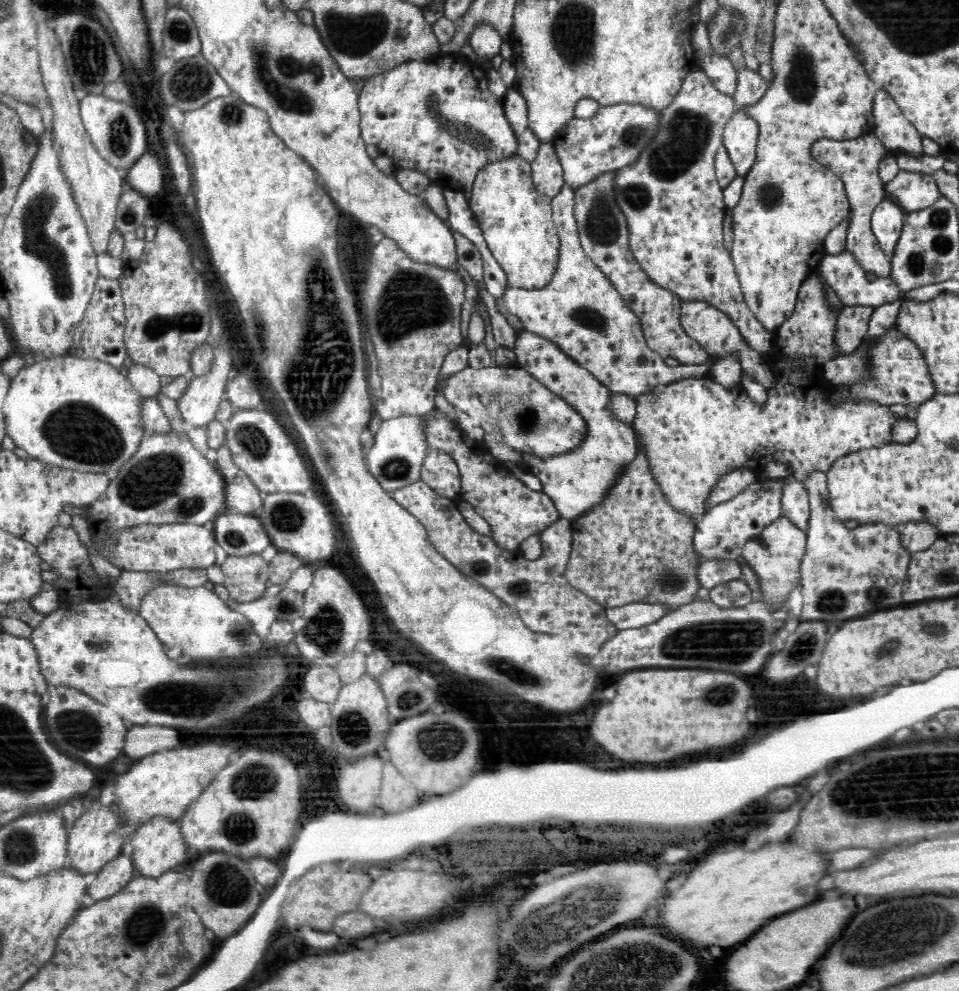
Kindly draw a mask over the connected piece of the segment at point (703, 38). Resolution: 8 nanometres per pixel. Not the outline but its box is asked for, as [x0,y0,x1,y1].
[691,22,737,96]

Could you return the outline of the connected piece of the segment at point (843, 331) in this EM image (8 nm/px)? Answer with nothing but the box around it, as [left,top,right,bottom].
[836,306,873,355]

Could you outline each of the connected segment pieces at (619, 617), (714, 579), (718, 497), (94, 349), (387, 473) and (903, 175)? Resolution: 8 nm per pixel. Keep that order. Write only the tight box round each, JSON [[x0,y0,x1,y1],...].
[[605,602,672,630],[698,558,742,590],[706,468,757,508],[71,276,127,371],[365,408,440,491],[885,170,941,211]]

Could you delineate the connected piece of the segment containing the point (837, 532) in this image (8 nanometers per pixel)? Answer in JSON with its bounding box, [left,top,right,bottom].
[800,470,911,622]

